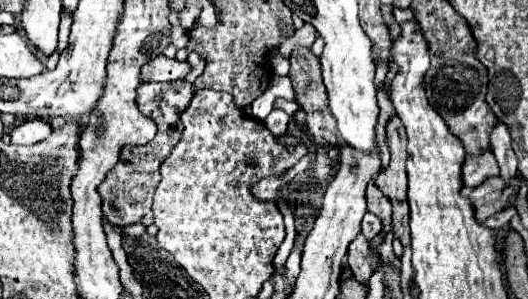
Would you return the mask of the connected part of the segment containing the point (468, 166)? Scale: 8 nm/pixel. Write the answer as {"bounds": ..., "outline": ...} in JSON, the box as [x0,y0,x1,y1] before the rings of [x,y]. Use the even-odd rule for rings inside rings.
{"bounds":[463,148,499,186],"outline":[[[487,148],[477,156],[467,156],[463,164],[463,182],[465,186],[479,186],[491,176],[499,176],[499,166],[493,152]]]}

